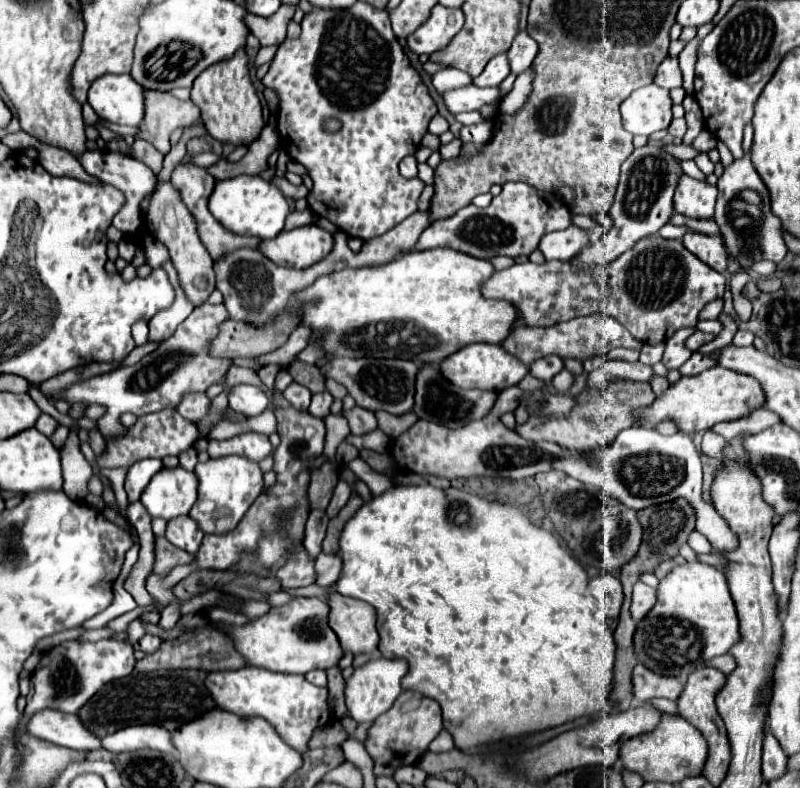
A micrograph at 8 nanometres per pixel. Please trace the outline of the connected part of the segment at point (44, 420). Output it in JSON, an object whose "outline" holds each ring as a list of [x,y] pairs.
{"outline":[[[42,413],[40,417],[38,417],[38,421],[36,421],[36,425],[34,425],[40,433],[44,433],[46,437],[50,437],[54,431],[56,431],[56,427],[58,427],[58,421],[54,419],[54,417],[50,417],[50,415],[46,415],[46,413]]]}

